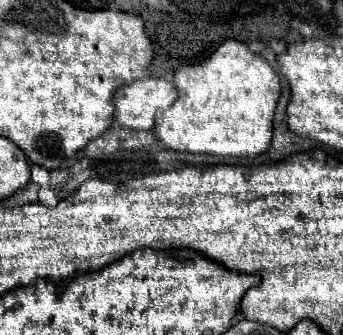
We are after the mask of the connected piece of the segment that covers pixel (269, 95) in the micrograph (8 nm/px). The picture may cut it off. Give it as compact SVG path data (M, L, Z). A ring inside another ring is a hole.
M223 41L219 47L201 63L181 65L173 73L173 83L179 91L177 101L155 119L155 137L173 151L217 157L255 157L269 149L273 131L273 111L279 99L279 77L273 69L241 41Z

